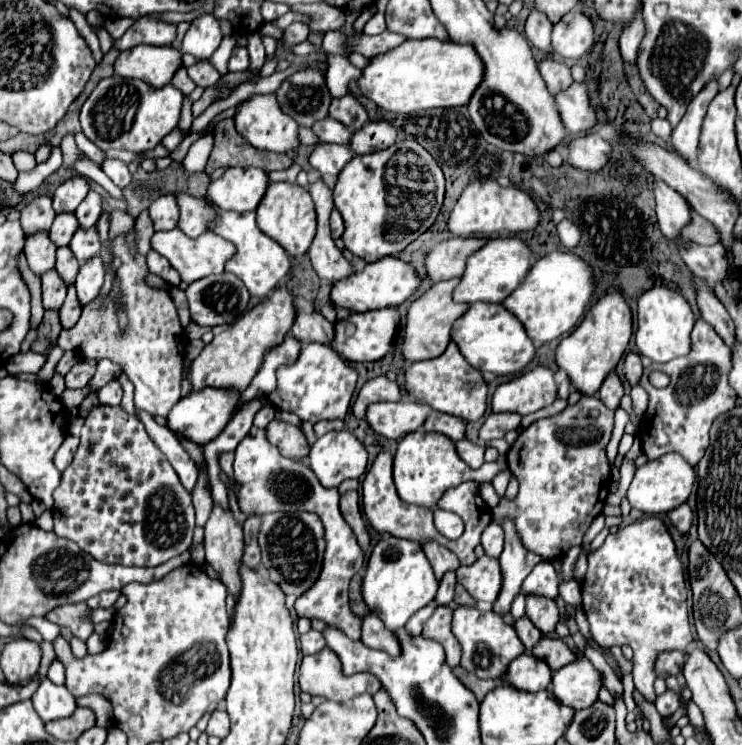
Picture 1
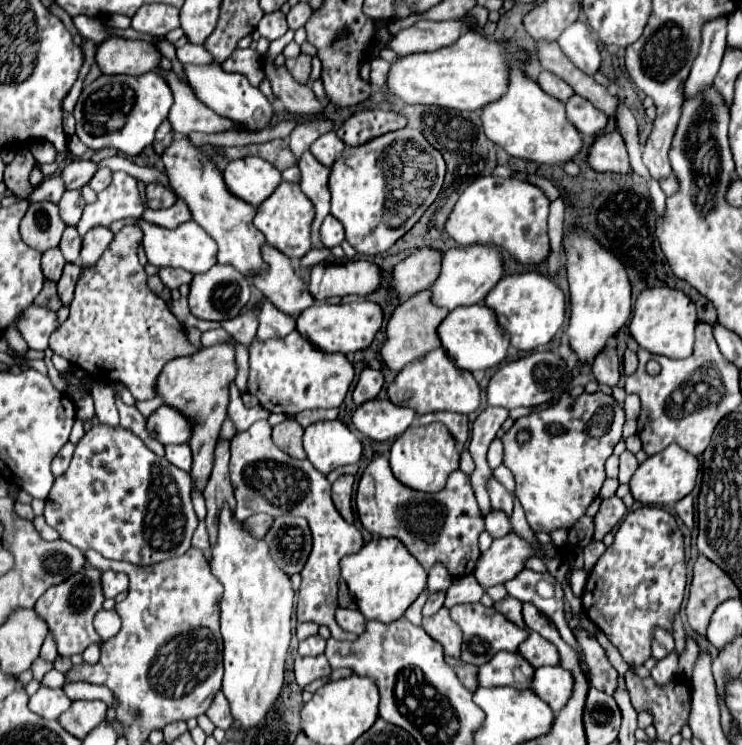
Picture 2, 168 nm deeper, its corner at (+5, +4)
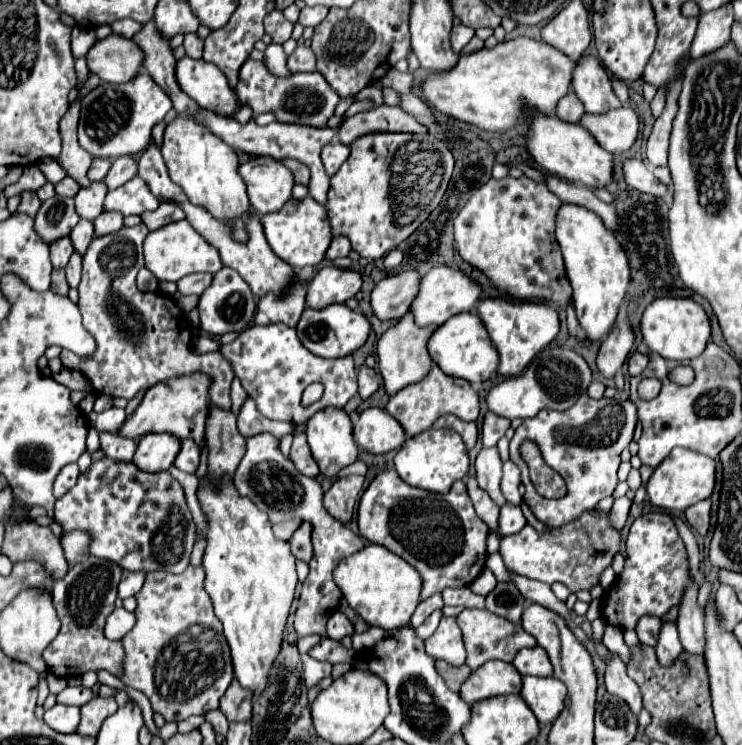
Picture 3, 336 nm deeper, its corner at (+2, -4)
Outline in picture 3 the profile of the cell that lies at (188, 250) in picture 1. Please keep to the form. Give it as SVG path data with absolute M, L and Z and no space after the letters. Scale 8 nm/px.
M178 220L162 226L160 230L152 230L144 240L144 260L146 268L158 278L168 282L178 282L180 278L194 272L218 272L222 268L218 250L210 246L188 220Z

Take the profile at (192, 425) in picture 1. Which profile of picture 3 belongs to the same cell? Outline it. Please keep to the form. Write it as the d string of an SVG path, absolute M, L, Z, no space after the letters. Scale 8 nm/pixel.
M150 434L138 442L132 462L142 472L164 472L174 464L180 450L180 440L168 438L168 434Z

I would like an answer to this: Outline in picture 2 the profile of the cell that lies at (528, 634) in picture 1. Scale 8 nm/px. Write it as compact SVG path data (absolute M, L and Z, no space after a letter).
M507 596L505 600L501 600L501 602L495 602L495 608L507 618L507 620L511 620L511 622L515 622L517 626L523 626L525 628L525 622L523 622L523 614L521 614L521 600L517 600L517 598L511 598L511 596Z

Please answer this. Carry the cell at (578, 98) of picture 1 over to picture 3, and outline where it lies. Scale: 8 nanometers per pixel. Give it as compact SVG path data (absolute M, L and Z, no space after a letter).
M622 106L618 110L610 110L608 114L598 114L592 118L584 114L580 120L588 132L604 146L608 152L626 152L638 138L638 114L632 106Z

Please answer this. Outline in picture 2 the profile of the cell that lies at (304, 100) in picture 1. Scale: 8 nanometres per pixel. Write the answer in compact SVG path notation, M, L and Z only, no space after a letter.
M301 54L299 58L287 60L285 66L287 66L287 70L291 72L291 76L293 76L299 84L307 84L307 82L309 82L309 76L311 76L311 56Z

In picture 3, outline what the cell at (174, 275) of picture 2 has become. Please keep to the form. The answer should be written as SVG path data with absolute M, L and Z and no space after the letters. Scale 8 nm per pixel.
M202 272L190 274L178 282L178 292L200 296L212 284L212 278L214 278L214 274L202 274Z

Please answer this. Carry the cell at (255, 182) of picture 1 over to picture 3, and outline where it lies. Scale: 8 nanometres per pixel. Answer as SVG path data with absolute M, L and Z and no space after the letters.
M254 156L240 164L240 176L248 184L248 200L260 216L280 210L294 188L292 172L272 156Z

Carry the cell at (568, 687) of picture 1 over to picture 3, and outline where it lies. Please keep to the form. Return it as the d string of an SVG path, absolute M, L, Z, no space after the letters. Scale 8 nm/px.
M526 676L520 696L524 702L532 708L540 724L554 722L558 718L558 712L564 704L564 684L556 678L538 678L538 676Z

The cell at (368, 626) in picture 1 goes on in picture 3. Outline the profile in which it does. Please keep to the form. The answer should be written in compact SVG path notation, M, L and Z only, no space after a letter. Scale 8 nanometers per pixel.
M336 612L330 616L328 620L328 638L336 638L342 640L344 636L352 636L352 622L348 622L348 618L342 612Z

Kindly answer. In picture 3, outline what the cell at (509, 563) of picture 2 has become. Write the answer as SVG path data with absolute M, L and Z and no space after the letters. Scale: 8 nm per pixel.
M592 508L578 520L558 528L548 528L546 532L536 532L532 526L524 526L520 532L504 536L500 542L500 554L508 570L546 584L560 582L576 594L600 584L600 574L612 566L612 560L620 550L620 540L622 534L612 526L610 512L596 512L596 508Z

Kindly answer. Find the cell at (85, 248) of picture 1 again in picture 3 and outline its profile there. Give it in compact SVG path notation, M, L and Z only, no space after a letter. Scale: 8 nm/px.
M136 176L124 186L118 186L108 192L104 210L118 210L124 216L130 216L142 214L144 210L156 210L158 204L160 200L150 192L148 184L140 176Z

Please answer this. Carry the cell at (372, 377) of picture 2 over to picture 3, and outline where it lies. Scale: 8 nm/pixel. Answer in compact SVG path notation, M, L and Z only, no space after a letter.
M362 364L358 370L358 394L366 400L368 396L372 396L378 390L378 386L380 386L380 378L378 378L376 370Z

